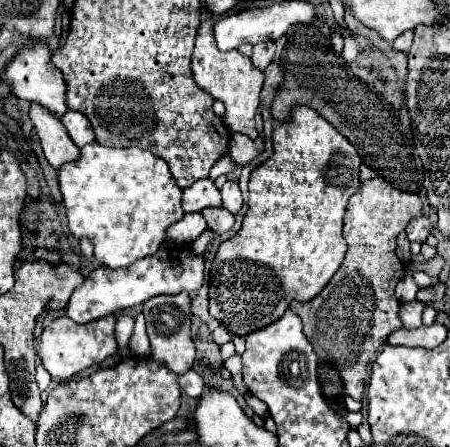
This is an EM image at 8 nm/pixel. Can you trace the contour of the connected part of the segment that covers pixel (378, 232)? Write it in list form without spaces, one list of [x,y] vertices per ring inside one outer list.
[[[382,177],[362,181],[360,187],[356,189],[356,193],[350,197],[348,211],[344,215],[343,236],[348,243],[348,253],[346,253],[340,269],[334,273],[334,277],[322,289],[322,293],[316,295],[310,303],[298,303],[298,301],[290,303],[290,309],[296,315],[300,315],[302,323],[304,323],[304,335],[310,339],[316,355],[322,361],[332,363],[340,371],[340,377],[344,381],[344,389],[352,399],[362,401],[370,359],[374,357],[378,347],[382,343],[386,343],[386,337],[392,331],[396,331],[398,327],[402,327],[402,321],[400,321],[398,309],[396,309],[394,289],[396,289],[396,283],[404,277],[406,267],[396,257],[394,249],[396,249],[398,233],[404,231],[404,227],[408,225],[410,219],[420,217],[420,215],[422,215],[422,201],[418,195],[394,189]]]

